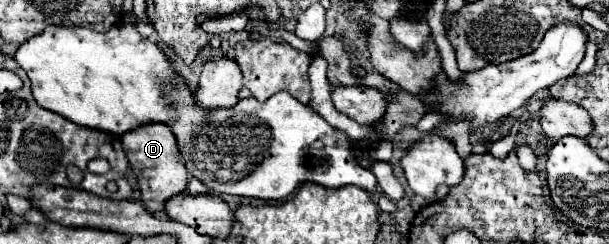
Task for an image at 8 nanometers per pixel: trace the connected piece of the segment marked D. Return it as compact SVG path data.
M149 124L137 130L131 130L129 134L121 136L123 142L123 150L129 158L129 164L135 172L143 172L137 174L137 184L141 190L141 202L143 206L151 212L151 214L159 214L165 208L165 202L171 196L183 194L187 188L187 180L189 180L189 172L181 162L179 150L177 150L177 142L173 132L169 130L169 126L163 124Z

